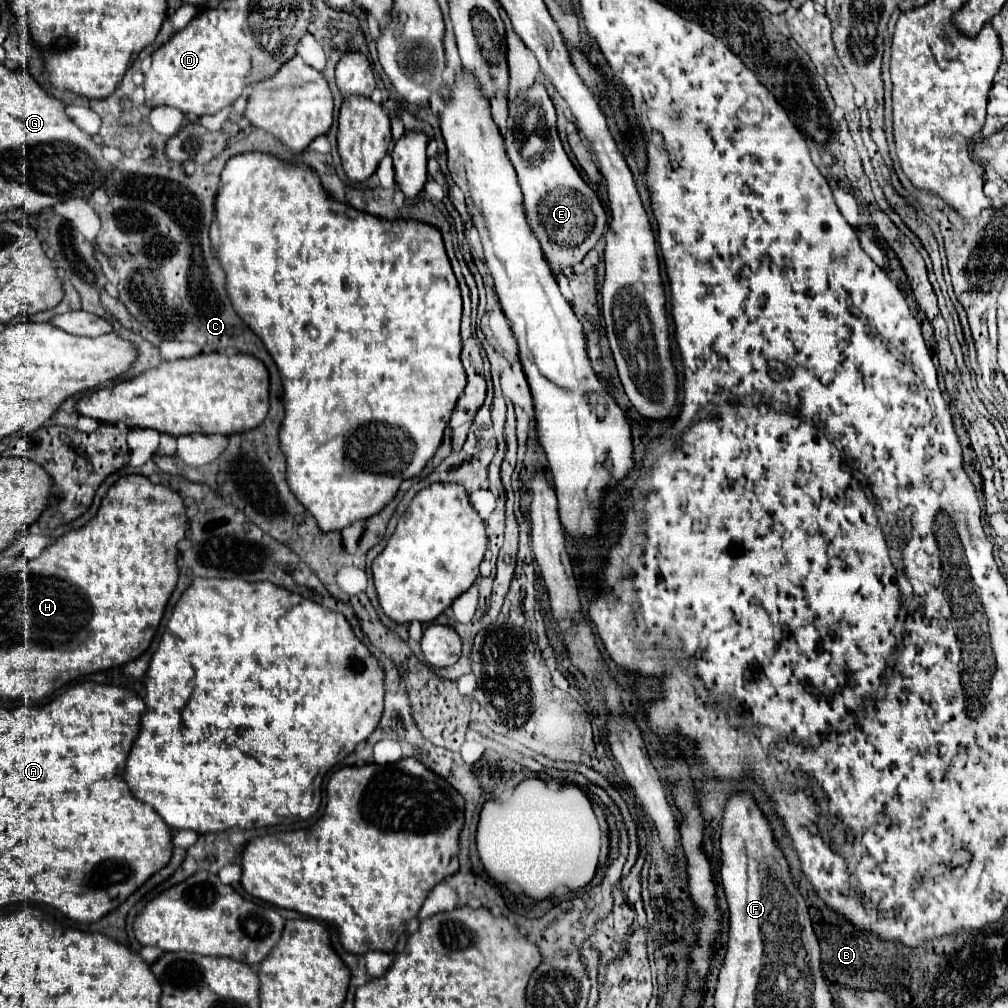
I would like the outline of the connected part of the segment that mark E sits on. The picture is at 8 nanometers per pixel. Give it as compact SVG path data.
M535 84L525 96L517 96L509 106L509 126L505 132L505 148L517 170L523 190L529 224L541 242L543 254L557 270L569 274L573 264L599 242L607 216L595 192L583 182L571 160L567 158L557 136L555 106L543 84Z

